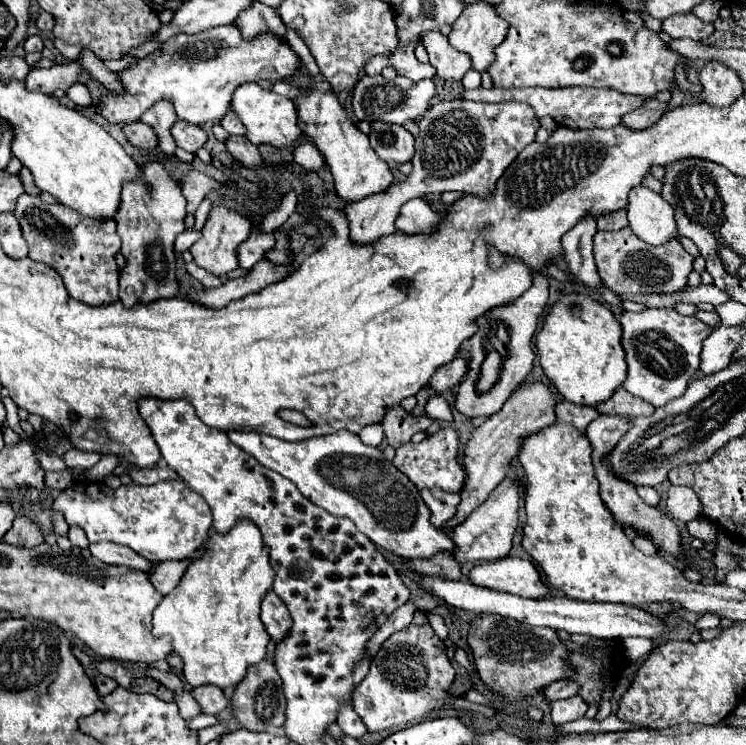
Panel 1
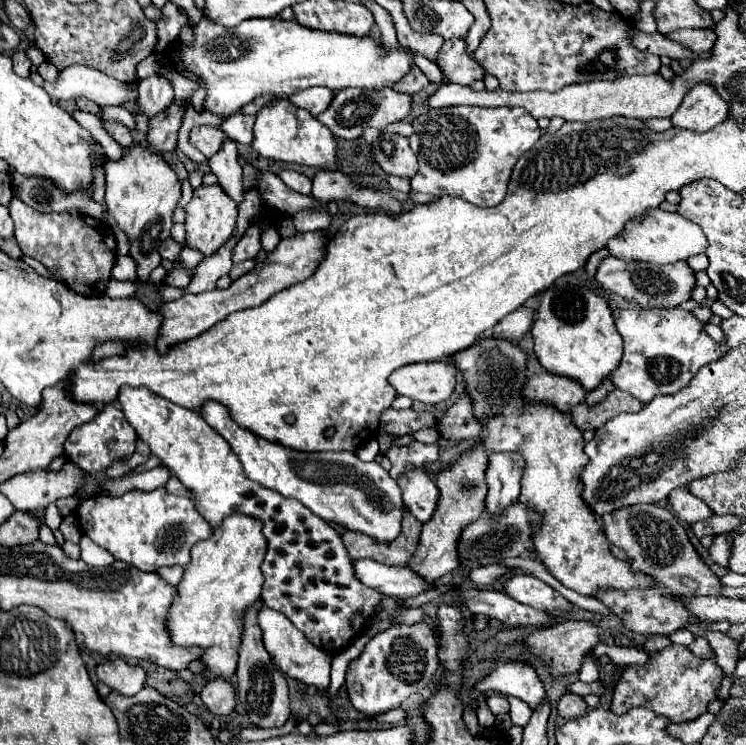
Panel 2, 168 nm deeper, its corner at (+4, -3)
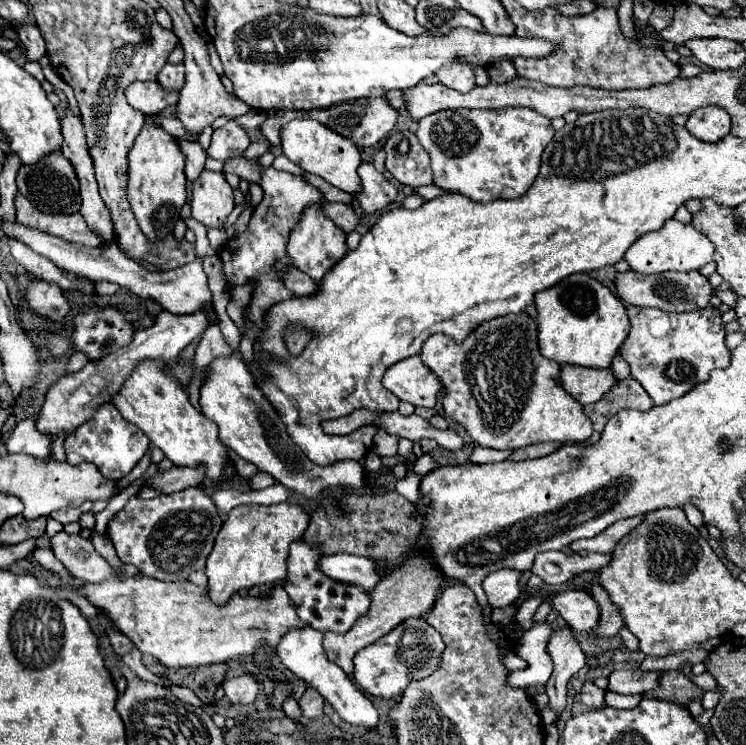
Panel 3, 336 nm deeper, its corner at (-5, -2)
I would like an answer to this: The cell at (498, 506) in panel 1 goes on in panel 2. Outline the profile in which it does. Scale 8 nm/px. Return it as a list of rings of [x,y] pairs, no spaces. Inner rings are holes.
[[[491,454],[485,470],[487,480],[487,500],[485,508],[491,512],[499,512],[507,508],[511,502],[519,498],[521,490],[521,474],[525,468],[525,460],[521,454]]]

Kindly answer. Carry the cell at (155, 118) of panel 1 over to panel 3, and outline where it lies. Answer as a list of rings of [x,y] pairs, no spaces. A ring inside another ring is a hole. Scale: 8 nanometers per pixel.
[[[164,65],[158,73],[158,83],[168,93],[178,93],[184,85],[184,65]]]

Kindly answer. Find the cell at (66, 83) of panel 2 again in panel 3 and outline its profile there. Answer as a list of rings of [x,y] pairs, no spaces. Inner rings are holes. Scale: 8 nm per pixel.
[[[136,81],[136,83],[128,85],[128,89],[124,93],[126,93],[128,103],[146,115],[158,113],[164,107],[178,103],[178,93],[162,91],[156,81],[148,81],[148,83]]]

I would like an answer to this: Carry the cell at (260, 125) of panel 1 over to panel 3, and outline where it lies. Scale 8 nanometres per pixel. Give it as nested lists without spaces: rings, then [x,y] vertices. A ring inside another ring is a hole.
[[[294,119],[288,125],[280,127],[280,141],[282,141],[284,155],[290,161],[298,163],[304,171],[322,177],[330,185],[334,185],[342,191],[348,191],[348,193],[356,193],[360,189],[360,177],[358,177],[356,169],[362,161],[360,161],[360,151],[352,139],[340,137],[334,131],[328,131],[326,125],[320,125],[318,121]]]

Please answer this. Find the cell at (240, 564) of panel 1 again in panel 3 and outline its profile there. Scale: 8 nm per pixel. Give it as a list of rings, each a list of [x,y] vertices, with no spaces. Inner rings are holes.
[[[278,503],[278,505],[240,505],[228,513],[216,541],[214,549],[206,559],[208,573],[208,597],[216,605],[226,605],[230,597],[242,589],[254,585],[276,583],[286,577],[286,557],[288,545],[302,539],[310,517],[298,505]]]

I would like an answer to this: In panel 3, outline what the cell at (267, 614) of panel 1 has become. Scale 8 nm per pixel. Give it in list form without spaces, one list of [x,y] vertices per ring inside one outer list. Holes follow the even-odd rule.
[[[300,627],[300,629],[292,629],[288,631],[280,643],[278,643],[278,657],[280,661],[302,681],[306,681],[312,689],[316,689],[334,709],[336,713],[352,723],[352,725],[362,725],[362,727],[370,727],[374,729],[378,725],[378,711],[374,709],[374,705],[368,701],[368,697],[350,681],[350,677],[328,659],[328,655],[324,653],[322,647],[322,633],[310,629],[310,627]]]

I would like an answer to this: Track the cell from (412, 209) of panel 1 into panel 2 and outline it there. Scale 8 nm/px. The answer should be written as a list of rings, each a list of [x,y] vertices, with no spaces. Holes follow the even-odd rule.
[[[319,170],[313,176],[313,196],[319,202],[335,202],[335,200],[349,200],[361,208],[367,210],[387,210],[393,216],[401,214],[401,204],[385,192],[379,192],[367,186],[359,186],[355,184],[347,174],[343,174],[341,170],[337,172],[329,172],[329,170]]]

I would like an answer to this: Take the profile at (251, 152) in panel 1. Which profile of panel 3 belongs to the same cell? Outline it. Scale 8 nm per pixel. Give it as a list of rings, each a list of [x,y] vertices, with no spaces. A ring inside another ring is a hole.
[[[324,201],[322,203],[322,209],[324,209],[324,215],[328,215],[346,233],[352,231],[356,227],[356,223],[358,223],[352,207],[346,205],[346,203],[330,203],[330,201]]]

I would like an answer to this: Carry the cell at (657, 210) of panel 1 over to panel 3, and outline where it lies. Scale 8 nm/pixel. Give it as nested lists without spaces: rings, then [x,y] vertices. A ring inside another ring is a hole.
[[[668,219],[662,229],[642,235],[638,241],[634,241],[632,247],[626,251],[624,259],[628,261],[632,271],[650,275],[650,273],[662,273],[662,271],[700,269],[702,265],[712,261],[712,251],[714,251],[714,245],[708,241],[708,237],[704,237],[692,225],[680,223],[676,219]]]

